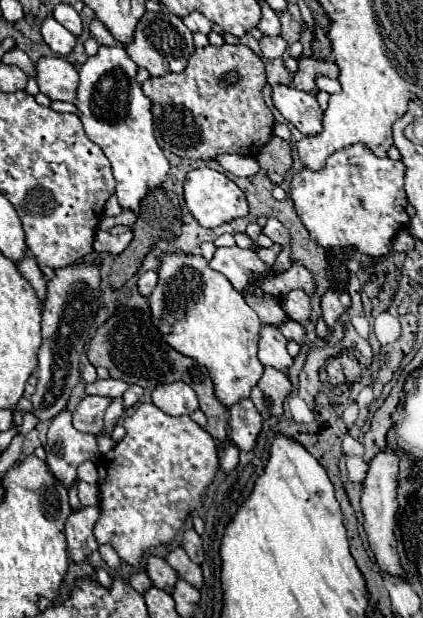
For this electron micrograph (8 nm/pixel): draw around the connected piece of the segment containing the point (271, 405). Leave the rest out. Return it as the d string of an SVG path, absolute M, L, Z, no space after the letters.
M265 367L259 385L251 389L251 401L255 403L263 419L271 415L279 417L283 413L283 401L289 393L291 393L291 381L287 379L287 375L279 369Z

